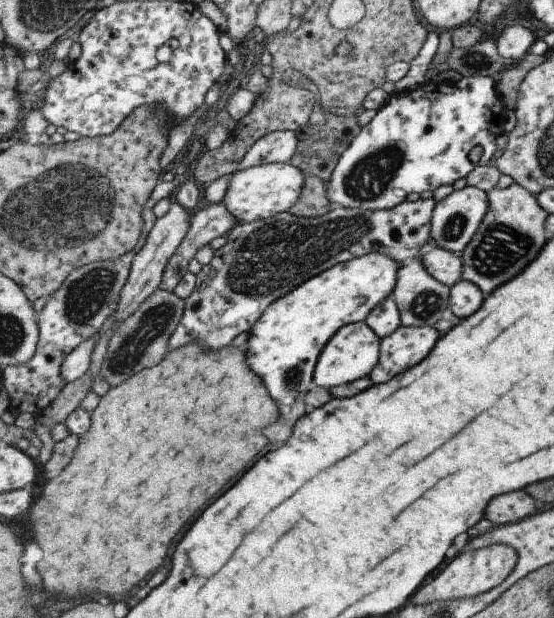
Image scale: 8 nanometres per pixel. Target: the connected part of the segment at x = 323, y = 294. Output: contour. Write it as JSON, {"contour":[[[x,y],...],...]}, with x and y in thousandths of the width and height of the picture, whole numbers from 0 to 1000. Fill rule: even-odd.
{"contour":[[[668,409],[614,426],[491,490],[449,534],[444,587],[477,613],[509,668],[520,668],[538,646],[549,646],[578,574],[603,542],[628,524],[661,521],[679,494],[704,484],[720,456],[722,434],[711,416],[693,409]]]}

